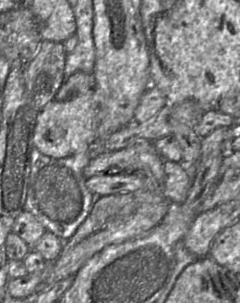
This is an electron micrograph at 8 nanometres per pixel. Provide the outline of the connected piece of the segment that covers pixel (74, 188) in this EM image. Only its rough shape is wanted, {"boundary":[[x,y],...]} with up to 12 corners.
{"boundary":[[90,149],[31,151],[25,211],[68,241],[96,196]]}

